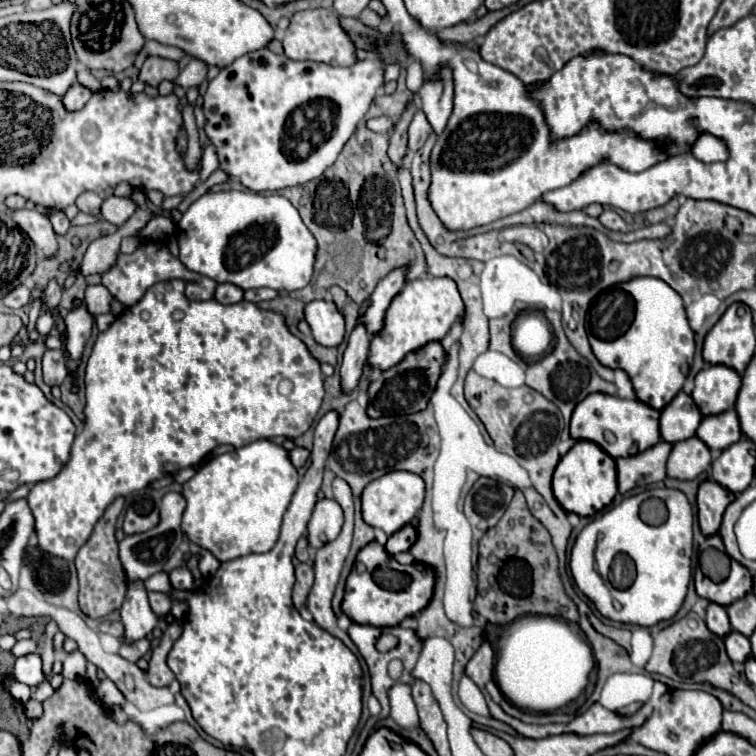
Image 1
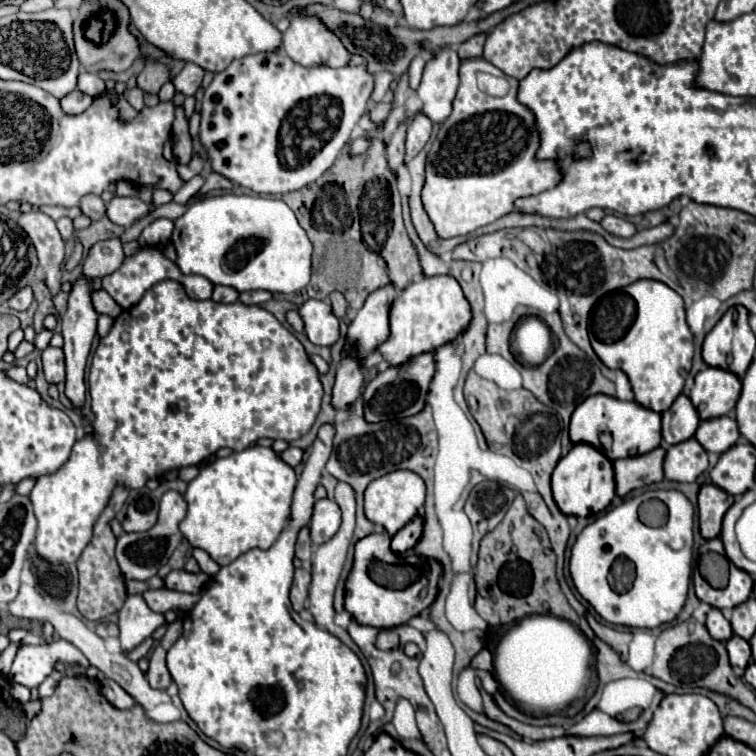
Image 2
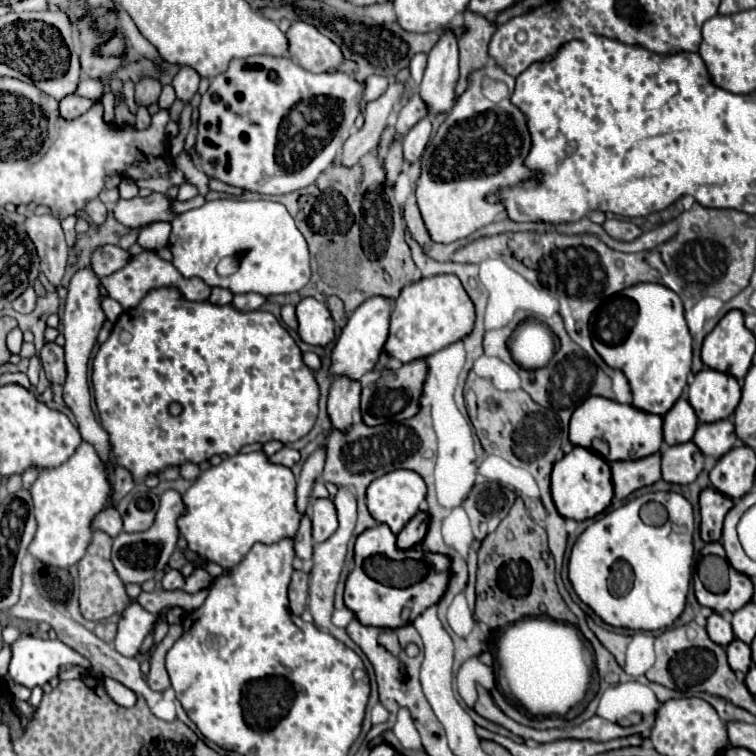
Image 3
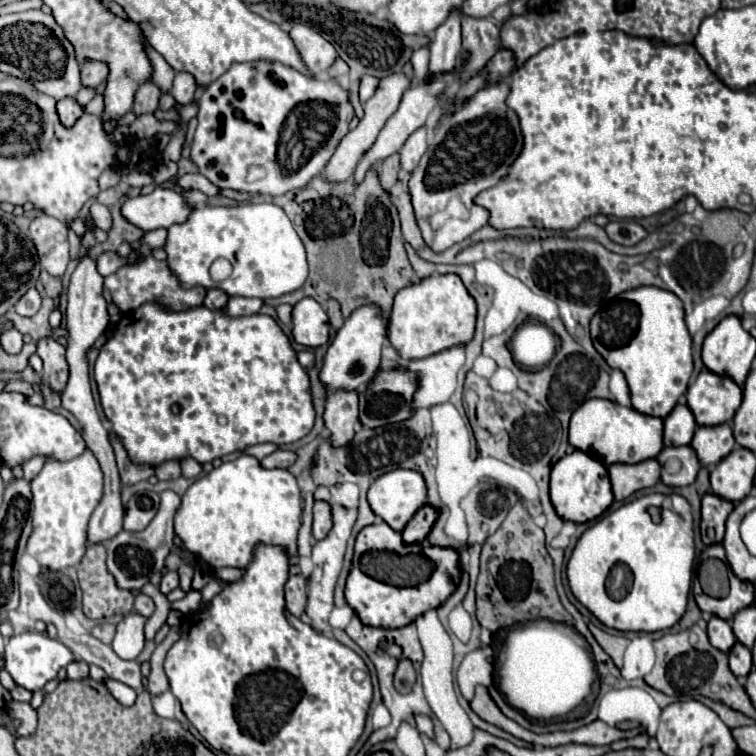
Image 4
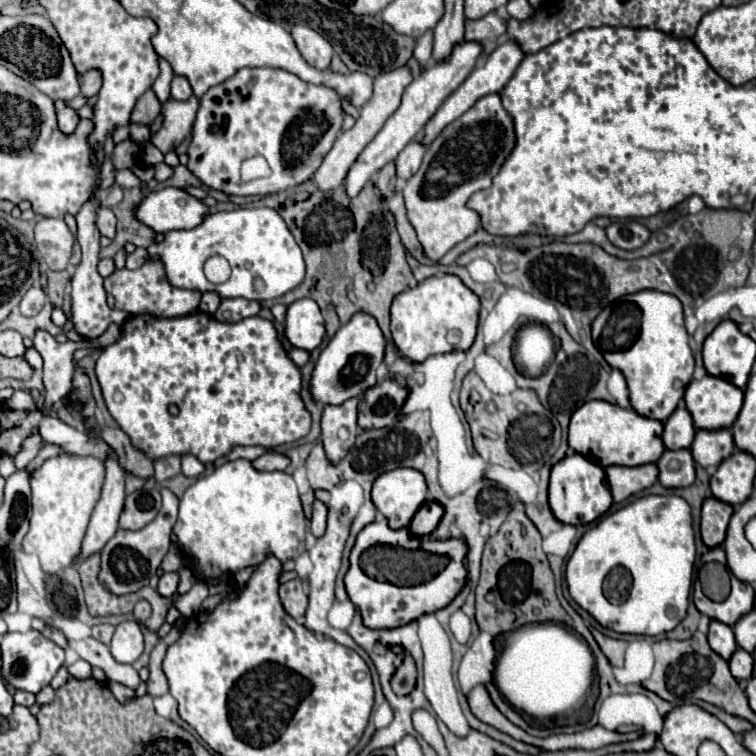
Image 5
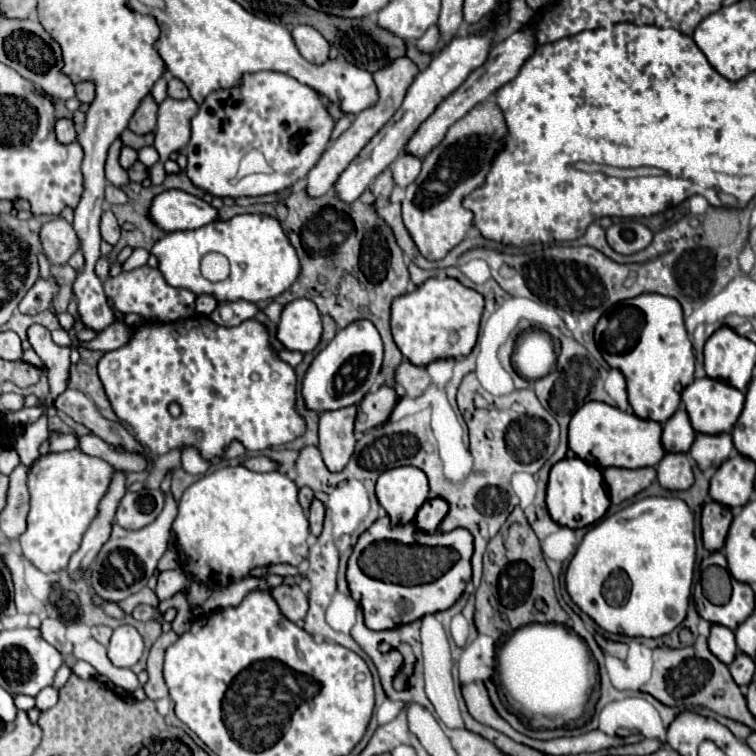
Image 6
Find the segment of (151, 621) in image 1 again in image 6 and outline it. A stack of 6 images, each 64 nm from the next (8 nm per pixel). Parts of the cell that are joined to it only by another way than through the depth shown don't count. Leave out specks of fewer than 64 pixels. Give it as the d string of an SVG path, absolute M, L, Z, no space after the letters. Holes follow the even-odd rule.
M120 626L114 630L108 644L108 658L118 668L132 668L142 656L144 644L134 626Z

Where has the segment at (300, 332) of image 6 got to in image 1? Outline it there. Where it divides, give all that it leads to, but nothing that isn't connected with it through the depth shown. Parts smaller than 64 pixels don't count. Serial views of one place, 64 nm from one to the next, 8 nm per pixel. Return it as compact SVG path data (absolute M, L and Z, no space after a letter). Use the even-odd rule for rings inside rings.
M312 300L304 308L304 318L312 336L322 346L338 346L344 338L344 318L332 302Z

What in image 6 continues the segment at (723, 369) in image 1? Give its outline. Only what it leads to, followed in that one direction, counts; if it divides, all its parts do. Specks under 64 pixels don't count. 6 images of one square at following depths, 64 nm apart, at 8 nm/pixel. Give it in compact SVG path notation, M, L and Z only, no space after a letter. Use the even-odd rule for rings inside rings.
M702 378L702 380L694 380L688 388L684 388L682 402L690 416L692 428L700 434L714 436L714 434L724 434L724 432L732 430L732 426L736 424L736 420L744 408L744 394L740 390L728 386L726 382Z

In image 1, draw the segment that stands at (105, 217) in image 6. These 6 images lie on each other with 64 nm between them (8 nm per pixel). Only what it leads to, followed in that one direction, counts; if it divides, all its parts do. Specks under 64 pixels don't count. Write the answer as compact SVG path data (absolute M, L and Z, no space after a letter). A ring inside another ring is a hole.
M84 192L78 196L76 206L80 208L80 212L92 214L92 216L100 216L100 208L102 208L102 196L98 196L96 192Z

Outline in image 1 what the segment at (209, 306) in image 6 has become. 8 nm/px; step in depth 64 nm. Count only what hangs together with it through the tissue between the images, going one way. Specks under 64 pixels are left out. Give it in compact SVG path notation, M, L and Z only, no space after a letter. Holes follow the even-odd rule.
M218 284L214 300L218 300L220 304L236 304L242 300L242 290L236 288L234 284Z

